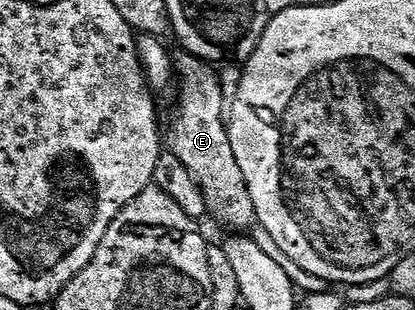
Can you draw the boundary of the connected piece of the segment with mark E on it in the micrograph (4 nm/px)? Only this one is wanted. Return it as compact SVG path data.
M180 48L177 51L171 59L175 81L180 81L180 99L176 102L172 131L166 134L167 141L168 138L172 141L171 153L188 169L202 196L206 196L210 218L229 226L232 232L251 231L257 225L256 209L254 200L250 200L250 188L246 188L246 176L242 176L234 148L230 148L228 124L222 118L223 92L217 67L188 50Z

